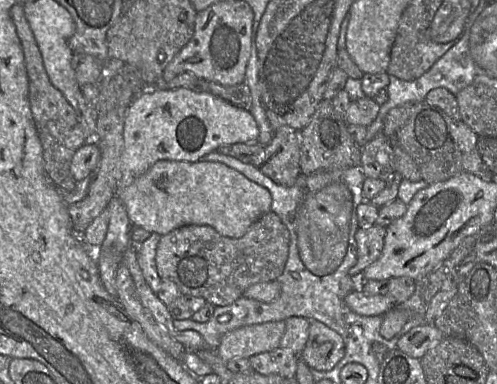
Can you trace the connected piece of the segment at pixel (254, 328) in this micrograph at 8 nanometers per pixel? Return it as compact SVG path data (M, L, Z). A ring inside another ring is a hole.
M284 320L240 327L222 336L220 344L216 349L216 354L226 363L231 359L248 359L260 353L273 351L280 347L285 329L286 322Z

